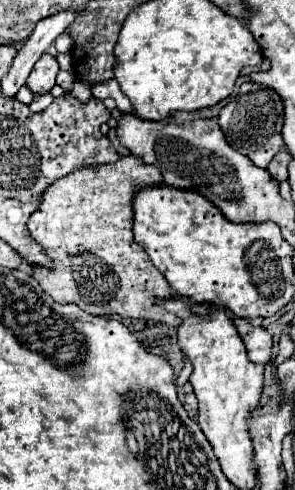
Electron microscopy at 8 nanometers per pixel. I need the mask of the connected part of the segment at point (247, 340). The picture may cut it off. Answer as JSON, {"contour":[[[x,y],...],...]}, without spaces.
{"contour":[[[230,314],[230,318],[234,320],[238,334],[244,340],[244,346],[248,350],[248,358],[254,364],[270,364],[272,362],[272,336],[266,332],[266,328],[262,326],[262,322],[250,320],[250,318],[238,318],[234,314]]]}

